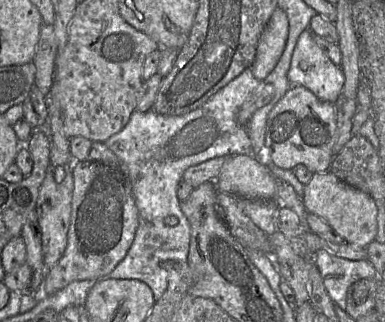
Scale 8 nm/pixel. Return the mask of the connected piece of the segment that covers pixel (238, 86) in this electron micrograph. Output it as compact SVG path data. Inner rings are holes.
M250 67L221 88L202 106L184 115L165 116L152 109L146 112L134 110L124 128L104 142L127 169L139 213L139 224L134 240L124 259L107 277L140 280L151 288L155 301L163 296L168 286L168 273L163 263L168 260L187 262L189 254L191 227L177 197L177 188L182 175L188 167L212 158L252 154L247 127L237 122L237 113L262 82L254 77Z

